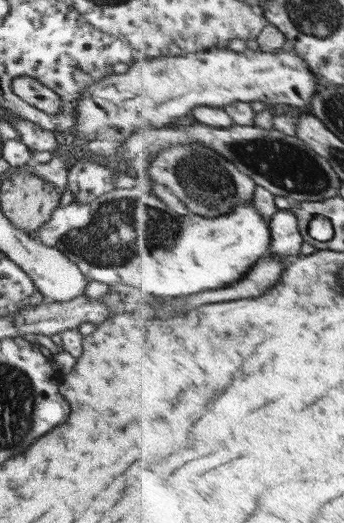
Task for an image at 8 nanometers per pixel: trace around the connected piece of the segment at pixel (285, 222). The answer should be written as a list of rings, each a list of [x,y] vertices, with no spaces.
[[[280,210],[272,216],[272,247],[271,255],[274,257],[281,257],[286,259],[287,257],[294,257],[294,260],[299,258],[303,250],[304,235],[302,230],[300,230],[300,218],[290,210]]]

